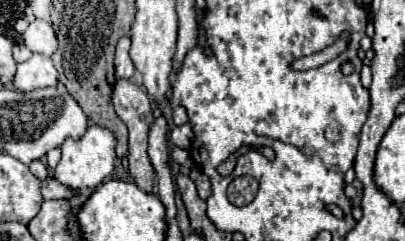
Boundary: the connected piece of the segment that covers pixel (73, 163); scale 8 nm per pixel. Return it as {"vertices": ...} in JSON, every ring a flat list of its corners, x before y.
{"vertices":[[90,125,84,137,80,139,66,139,62,145,62,159,58,167,54,169,54,177,70,187,70,189,84,189,84,187,98,187,106,177,112,175,114,171,114,161,116,161,116,137,112,131,102,129,98,125]]}

